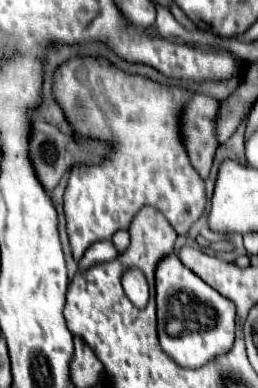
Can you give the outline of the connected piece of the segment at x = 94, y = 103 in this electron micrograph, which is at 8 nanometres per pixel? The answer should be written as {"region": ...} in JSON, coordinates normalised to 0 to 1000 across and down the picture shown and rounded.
{"region":[[[287,149],[217,186],[209,253],[240,273],[256,309],[279,320],[287,340],[310,351],[411,361],[442,376],[434,402],[403,423],[357,433],[310,428],[271,443],[244,503],[244,536],[287,670],[310,670],[364,624],[426,619],[442,598],[496,593],[527,546],[566,526],[612,536],[690,603],[721,603],[729,588],[791,552],[791,464],[760,454],[760,438],[744,428],[729,428],[729,402],[705,387],[705,361],[690,345],[690,299],[736,247],[744,242],[721,232],[643,227],[581,211],[574,201],[504,196],[388,149]]]}

